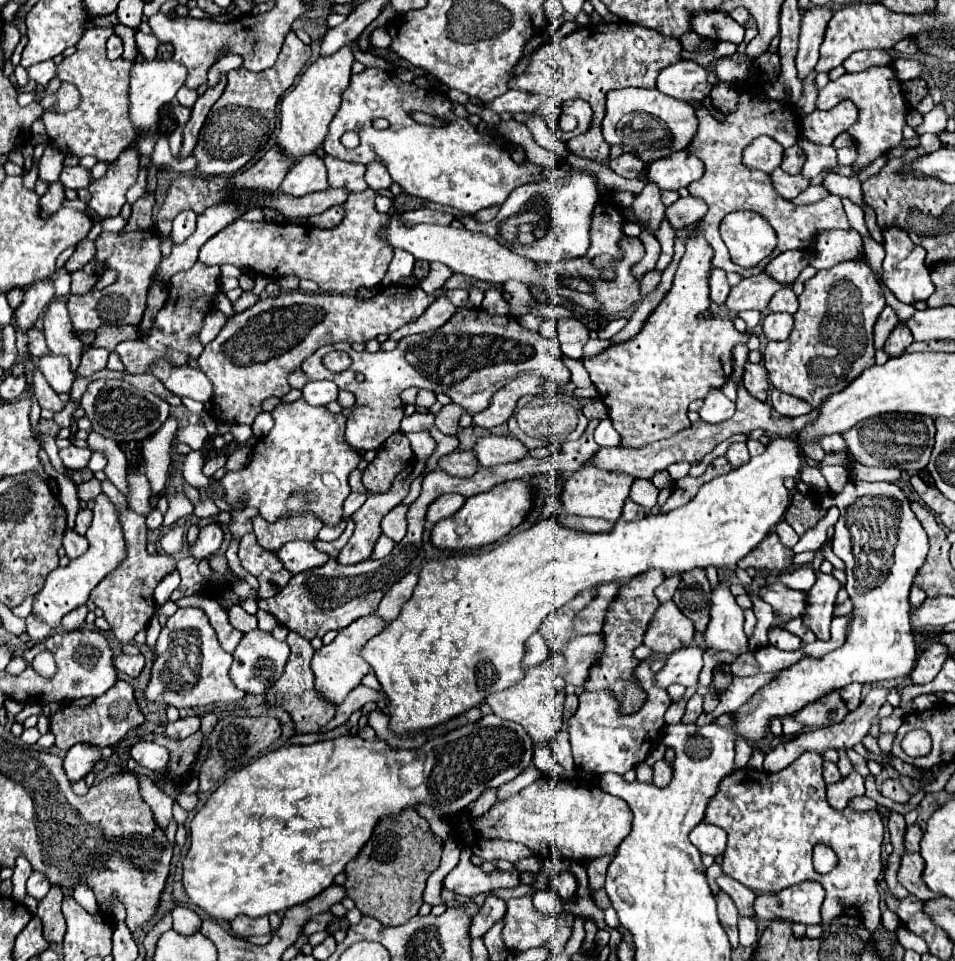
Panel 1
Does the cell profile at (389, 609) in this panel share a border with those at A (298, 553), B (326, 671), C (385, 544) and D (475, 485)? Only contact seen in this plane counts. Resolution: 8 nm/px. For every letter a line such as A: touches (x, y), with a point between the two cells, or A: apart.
A: apart
B: touches (382, 618)
C: apart
D: touches (393, 585)

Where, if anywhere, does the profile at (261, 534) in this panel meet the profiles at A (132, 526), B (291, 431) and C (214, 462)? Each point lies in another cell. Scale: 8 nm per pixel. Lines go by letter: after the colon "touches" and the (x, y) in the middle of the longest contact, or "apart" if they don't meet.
A: apart
B: touches (290, 516)
C: apart

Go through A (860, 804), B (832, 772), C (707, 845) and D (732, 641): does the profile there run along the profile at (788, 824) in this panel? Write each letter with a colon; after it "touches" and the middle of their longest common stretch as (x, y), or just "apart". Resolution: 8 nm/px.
A: touches (860, 811)
B: touches (822, 773)
C: touches (723, 830)
D: apart

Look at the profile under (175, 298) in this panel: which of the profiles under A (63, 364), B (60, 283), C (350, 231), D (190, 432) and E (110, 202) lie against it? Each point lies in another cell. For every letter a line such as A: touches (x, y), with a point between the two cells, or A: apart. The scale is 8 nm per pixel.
A: apart
B: apart
C: touches (208, 264)
D: apart
E: apart

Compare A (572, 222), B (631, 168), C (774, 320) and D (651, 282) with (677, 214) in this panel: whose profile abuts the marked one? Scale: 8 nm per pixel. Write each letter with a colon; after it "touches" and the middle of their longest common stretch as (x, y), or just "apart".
A: apart
B: apart
C: apart
D: apart

